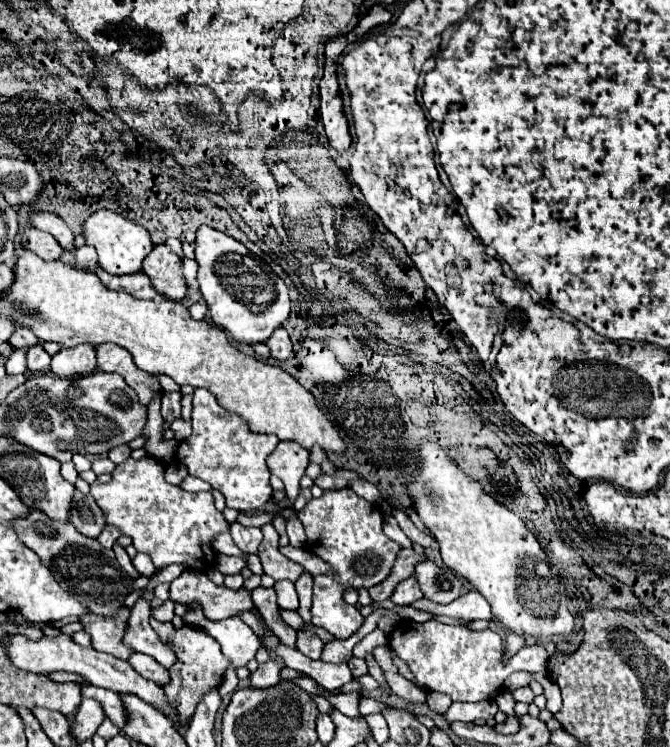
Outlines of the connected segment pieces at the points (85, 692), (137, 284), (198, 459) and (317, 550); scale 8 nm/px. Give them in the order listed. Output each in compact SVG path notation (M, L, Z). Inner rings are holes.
M79 684L79 686L81 686L81 696L97 700L105 712L105 718L109 718L117 728L121 728L125 724L125 710L123 710L123 704L121 704L117 692L97 688L93 684Z
M101 266L95 268L95 274L99 276L101 284L109 290L123 290L127 294L131 294L133 298L145 298L145 300L155 300L157 298L157 292L153 290L149 278L143 274L143 272L137 272L137 274L127 274L127 276L113 276L109 272L105 272Z
M197 388L193 392L193 432L189 438L179 442L177 462L185 464L189 474L209 482L215 490L219 490L229 508L235 510L255 510L271 500L271 484L269 470L265 458L275 450L279 438L275 434L255 434L249 430L245 420L237 414L227 412L215 400L215 396Z
M351 488L323 490L321 498L313 498L297 512L297 518L305 526L307 542L305 550L327 562L333 574L313 576L313 604L311 624L325 628L337 640L347 640L363 624L363 616L355 606L349 606L343 596L347 590L371 588L387 578L391 572L399 544L389 540L383 532L383 514L377 504L371 504L357 496Z

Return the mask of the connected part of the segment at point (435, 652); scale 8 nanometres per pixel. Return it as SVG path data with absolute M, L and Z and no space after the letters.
M399 622L389 634L389 646L403 658L415 676L419 686L431 692L447 694L453 702L481 702L497 698L503 690L503 682L513 672L547 672L549 654L541 644L523 646L507 666L501 664L503 642L493 630L473 632L463 626L449 626L439 622Z

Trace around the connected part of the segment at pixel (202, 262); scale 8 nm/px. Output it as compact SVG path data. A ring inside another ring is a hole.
M201 226L195 240L195 260L199 264L199 288L207 302L209 316L215 326L227 330L235 342L257 344L267 342L269 336L289 318L291 300L285 282L259 256L251 254L241 242L231 236Z

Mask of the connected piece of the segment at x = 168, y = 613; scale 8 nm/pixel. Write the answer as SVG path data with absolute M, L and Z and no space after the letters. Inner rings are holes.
M171 600L163 602L159 608L153 610L153 616L155 616L157 620L161 620L161 622L173 620L173 616L175 616L175 602L171 602Z

